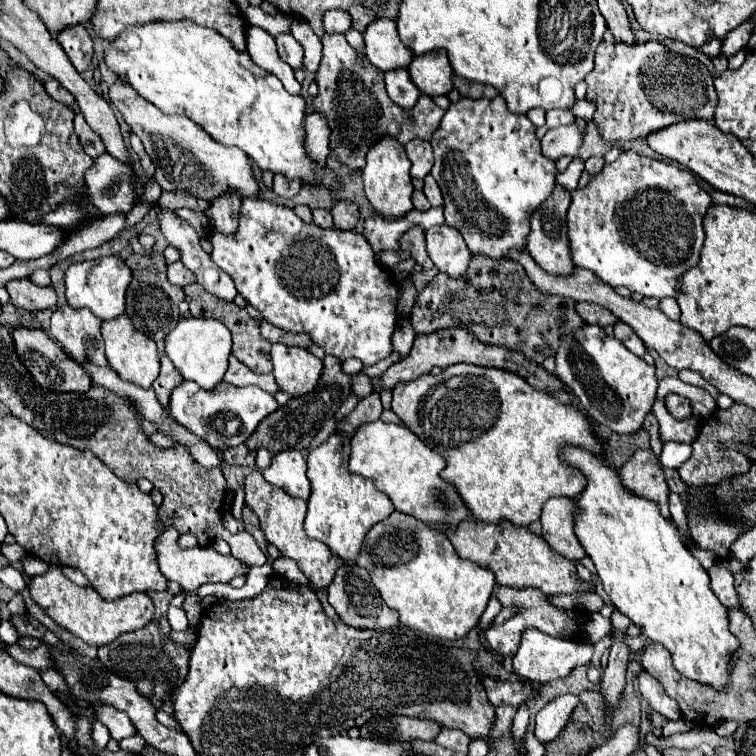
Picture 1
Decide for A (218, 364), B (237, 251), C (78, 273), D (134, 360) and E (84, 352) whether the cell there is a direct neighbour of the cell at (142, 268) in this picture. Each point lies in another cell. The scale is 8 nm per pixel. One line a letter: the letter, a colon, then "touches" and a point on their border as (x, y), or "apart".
A: touches (169, 332)
B: apart
C: touches (128, 285)
D: touches (142, 331)
E: apart

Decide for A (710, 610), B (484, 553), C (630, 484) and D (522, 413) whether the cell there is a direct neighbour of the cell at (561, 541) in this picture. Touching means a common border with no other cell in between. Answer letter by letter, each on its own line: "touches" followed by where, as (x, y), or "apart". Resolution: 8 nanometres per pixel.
A: touches (574, 528)
B: touches (556, 551)
C: apart
D: touches (552, 497)

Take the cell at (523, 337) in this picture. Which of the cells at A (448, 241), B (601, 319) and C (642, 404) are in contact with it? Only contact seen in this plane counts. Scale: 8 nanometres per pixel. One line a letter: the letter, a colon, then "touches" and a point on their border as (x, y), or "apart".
A: touches (462, 275)
B: touches (578, 315)
C: touches (564, 334)

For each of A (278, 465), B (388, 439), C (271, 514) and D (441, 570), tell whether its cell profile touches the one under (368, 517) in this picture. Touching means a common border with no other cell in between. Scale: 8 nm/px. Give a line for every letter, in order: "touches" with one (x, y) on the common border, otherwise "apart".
A: touches (308, 477)
B: touches (367, 477)
C: touches (318, 539)
D: touches (368, 531)

